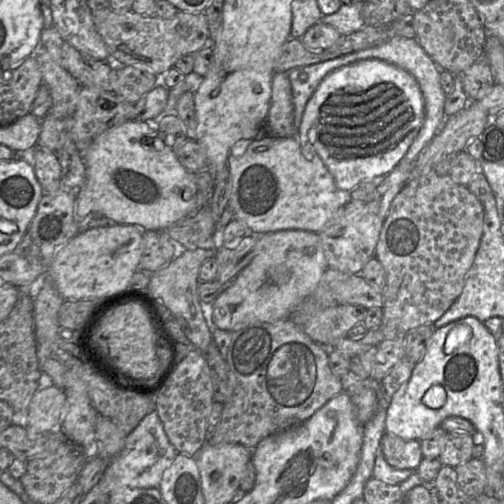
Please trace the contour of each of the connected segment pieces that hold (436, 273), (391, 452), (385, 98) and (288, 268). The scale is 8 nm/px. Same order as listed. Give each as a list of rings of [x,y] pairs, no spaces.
[[[432,170],[409,180],[392,201],[376,245],[375,256],[386,274],[382,321],[358,340],[350,340],[348,336],[336,340],[329,350],[339,350],[350,357],[358,357],[385,340],[405,337],[412,329],[436,322],[463,291],[480,245],[483,225],[484,209],[481,202],[467,186],[454,182],[449,175],[440,176]]]
[[[388,432],[381,439],[380,451],[388,464],[399,470],[416,470],[423,459],[420,441],[404,440]]]
[[[365,59],[341,67],[329,73],[314,91],[303,113],[301,124],[297,131],[298,140],[304,150],[317,154],[334,178],[337,188],[351,192],[363,181],[372,181],[375,177],[384,177],[406,155],[415,137],[419,133],[425,117],[424,100],[421,89],[415,78],[407,71],[378,59]]]
[[[287,229],[261,234],[251,262],[214,301],[214,324],[235,332],[255,322],[289,319],[290,311],[315,290],[327,268],[319,233]]]

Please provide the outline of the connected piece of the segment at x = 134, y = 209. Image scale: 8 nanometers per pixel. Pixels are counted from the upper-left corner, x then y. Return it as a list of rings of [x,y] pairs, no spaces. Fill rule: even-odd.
[[[127,120],[96,137],[84,157],[86,180],[75,203],[78,224],[89,213],[98,213],[117,224],[166,231],[198,210],[195,173],[180,163],[174,148],[167,146],[158,134],[153,124]]]

